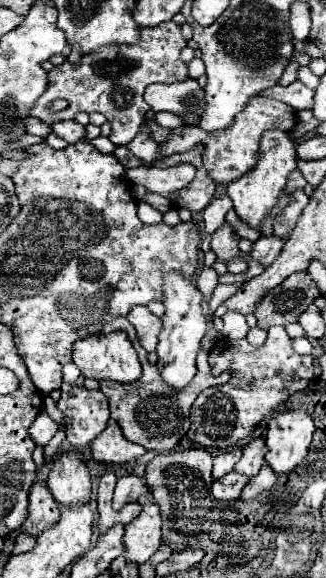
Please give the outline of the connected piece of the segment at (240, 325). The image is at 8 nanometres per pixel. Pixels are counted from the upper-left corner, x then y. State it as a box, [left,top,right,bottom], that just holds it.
[223,311,249,339]

